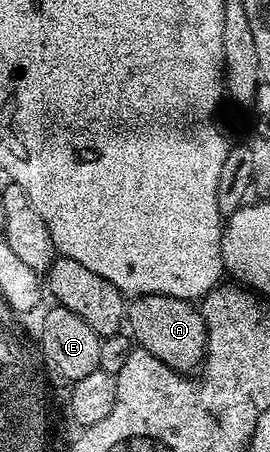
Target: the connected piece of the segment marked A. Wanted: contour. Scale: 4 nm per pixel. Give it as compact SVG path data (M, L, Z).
M155 292L149 296L138 296L131 301L126 312L126 324L130 331L130 336L139 347L145 348L154 358L158 358L166 366L170 366L181 374L191 373L191 368L199 369L208 351L208 328L204 324L204 313L193 301L174 298L173 296L163 296Z

